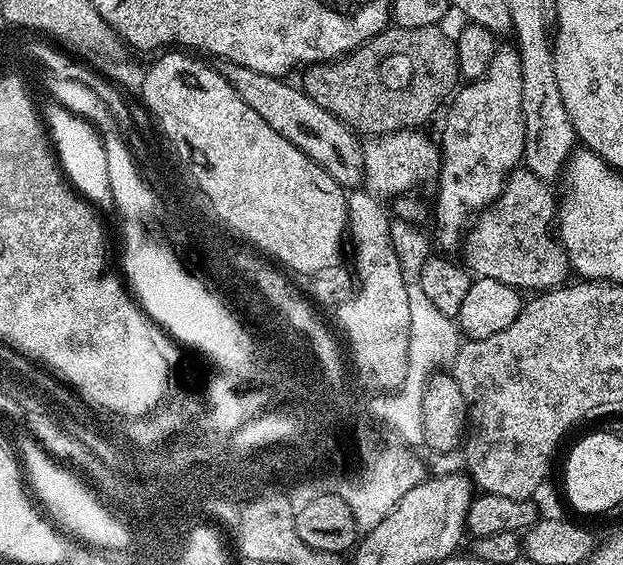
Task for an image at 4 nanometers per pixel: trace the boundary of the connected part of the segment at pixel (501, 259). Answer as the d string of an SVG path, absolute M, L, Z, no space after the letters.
M517 168L508 178L502 195L494 205L489 205L466 234L462 245L462 261L476 277L498 279L498 283L506 283L521 291L547 291L563 286L570 277L568 257L554 232L558 221L558 197L552 194L553 186L534 175L529 169Z

